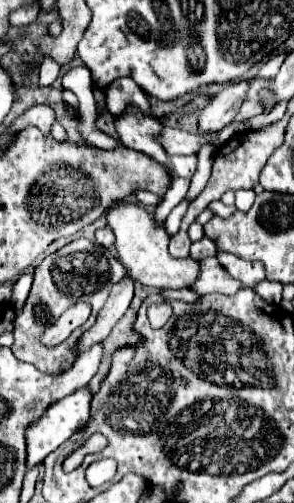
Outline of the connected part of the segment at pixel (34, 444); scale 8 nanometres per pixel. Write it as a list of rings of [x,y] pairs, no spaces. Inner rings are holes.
[[[87,387],[55,401],[39,419],[37,423],[31,423],[27,427],[27,471],[37,467],[45,455],[49,455],[51,451],[55,451],[61,443],[65,443],[75,431],[79,431],[87,419],[89,419],[89,407],[91,407],[91,393],[87,391]]]

